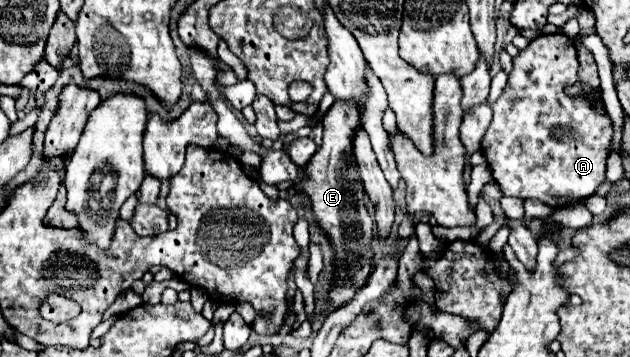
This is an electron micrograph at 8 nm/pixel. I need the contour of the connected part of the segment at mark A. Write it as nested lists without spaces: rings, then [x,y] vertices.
[[[556,32],[534,38],[512,60],[514,68],[508,74],[508,84],[502,96],[494,102],[494,118],[480,142],[482,152],[492,168],[492,176],[502,188],[504,196],[514,196],[520,200],[540,200],[558,210],[570,202],[592,196],[596,188],[606,180],[604,172],[612,140],[612,122],[606,114],[600,116],[592,112],[590,104],[584,98],[572,98],[564,90],[566,86],[578,82],[577,58],[574,42],[566,34]]]

